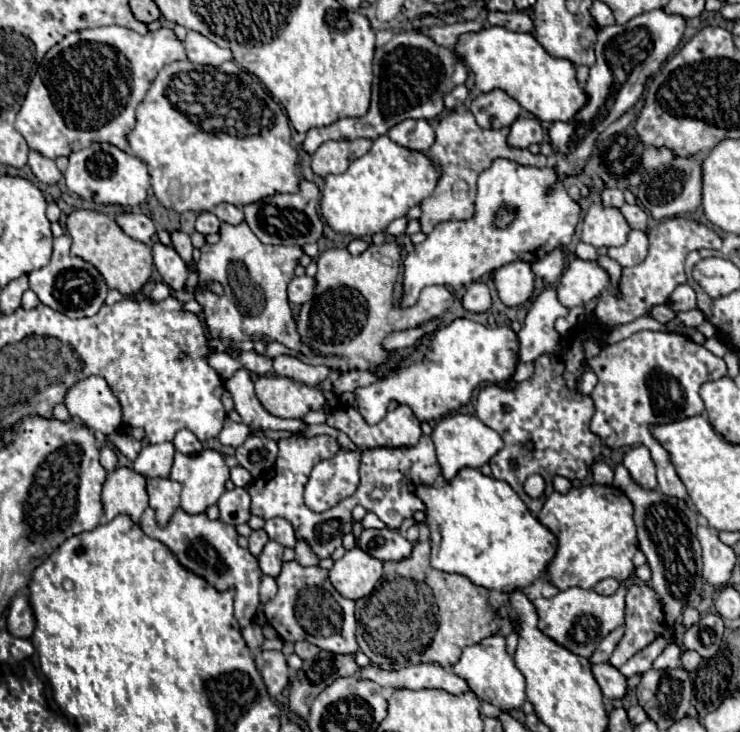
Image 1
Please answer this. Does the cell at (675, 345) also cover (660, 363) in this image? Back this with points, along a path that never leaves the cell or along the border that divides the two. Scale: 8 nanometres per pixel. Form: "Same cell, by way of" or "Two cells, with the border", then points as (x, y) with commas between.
Same cell, by way of (672, 338), (665, 341), (659, 357)

